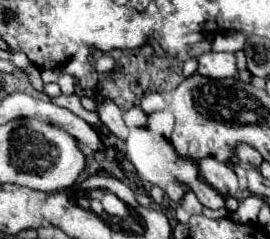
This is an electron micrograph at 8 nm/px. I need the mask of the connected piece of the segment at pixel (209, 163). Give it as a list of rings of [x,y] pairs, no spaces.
[[[203,158],[197,162],[201,176],[223,196],[233,196],[239,186],[237,186],[237,176],[235,172],[225,166],[223,162],[217,162],[215,158]]]

